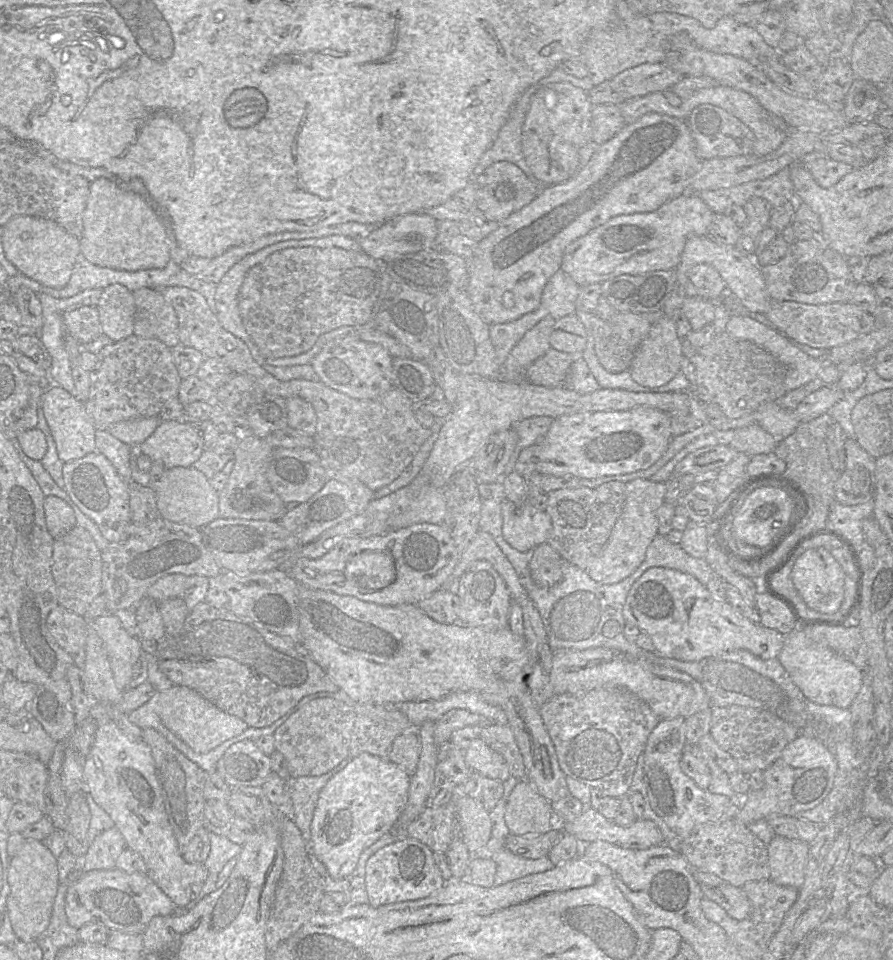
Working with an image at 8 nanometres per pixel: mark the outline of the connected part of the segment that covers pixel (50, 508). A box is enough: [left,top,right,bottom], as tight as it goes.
[43,497,77,539]

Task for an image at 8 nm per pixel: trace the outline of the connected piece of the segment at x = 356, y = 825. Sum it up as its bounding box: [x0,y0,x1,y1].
[310,752,410,879]

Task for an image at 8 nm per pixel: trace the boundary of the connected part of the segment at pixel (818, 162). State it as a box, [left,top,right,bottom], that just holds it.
[801,151,854,188]

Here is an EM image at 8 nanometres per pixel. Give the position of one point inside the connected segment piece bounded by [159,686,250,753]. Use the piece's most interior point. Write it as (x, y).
(203, 726)

